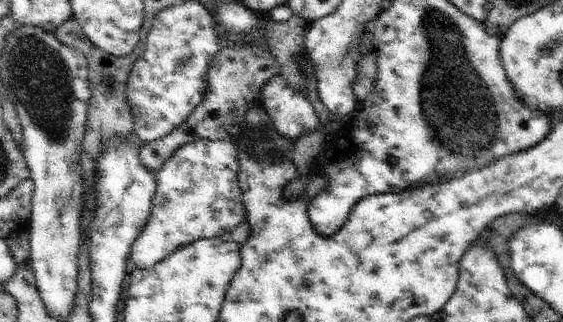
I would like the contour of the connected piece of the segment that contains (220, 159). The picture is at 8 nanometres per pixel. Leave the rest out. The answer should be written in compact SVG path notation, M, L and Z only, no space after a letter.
M199 139L177 149L163 163L157 172L150 219L135 239L130 253L137 268L150 268L193 241L220 238L246 221L247 212L237 179L237 153L231 141Z

